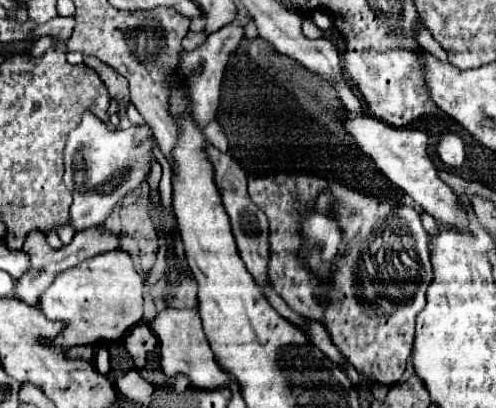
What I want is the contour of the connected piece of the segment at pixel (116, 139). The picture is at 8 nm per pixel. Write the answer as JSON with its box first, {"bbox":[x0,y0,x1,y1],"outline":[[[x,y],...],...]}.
{"bbox":[65,113,155,231],"outline":[[[85,113],[77,129],[69,133],[65,147],[65,185],[73,193],[71,227],[85,231],[93,225],[101,225],[113,211],[119,199],[147,183],[149,165],[155,161],[151,147],[149,125],[137,125],[121,131],[111,131],[93,113]]]}

